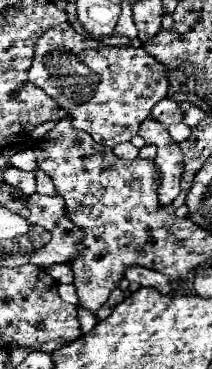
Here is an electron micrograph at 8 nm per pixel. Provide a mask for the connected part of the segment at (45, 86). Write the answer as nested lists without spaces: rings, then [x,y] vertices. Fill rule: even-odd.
[[[60,23],[40,35],[28,77],[32,85],[64,107],[72,117],[72,127],[86,131],[104,147],[130,141],[152,107],[168,97],[166,67],[152,59],[144,47],[110,47],[102,41],[84,39],[70,23]]]

